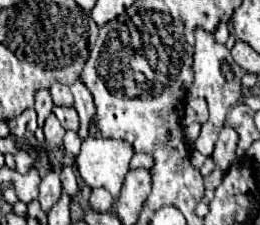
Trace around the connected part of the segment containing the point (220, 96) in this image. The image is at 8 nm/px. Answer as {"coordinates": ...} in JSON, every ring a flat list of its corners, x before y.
{"coordinates":[[201,27,195,29,193,61,194,79,193,85,188,89,187,98,205,97,209,103,209,121,201,126,200,134,195,141,195,150,203,153,205,157,211,157,219,131,225,125,227,113,241,97,241,75,243,73,241,73,241,67,235,65,231,51,223,43,217,43,213,33]]}

